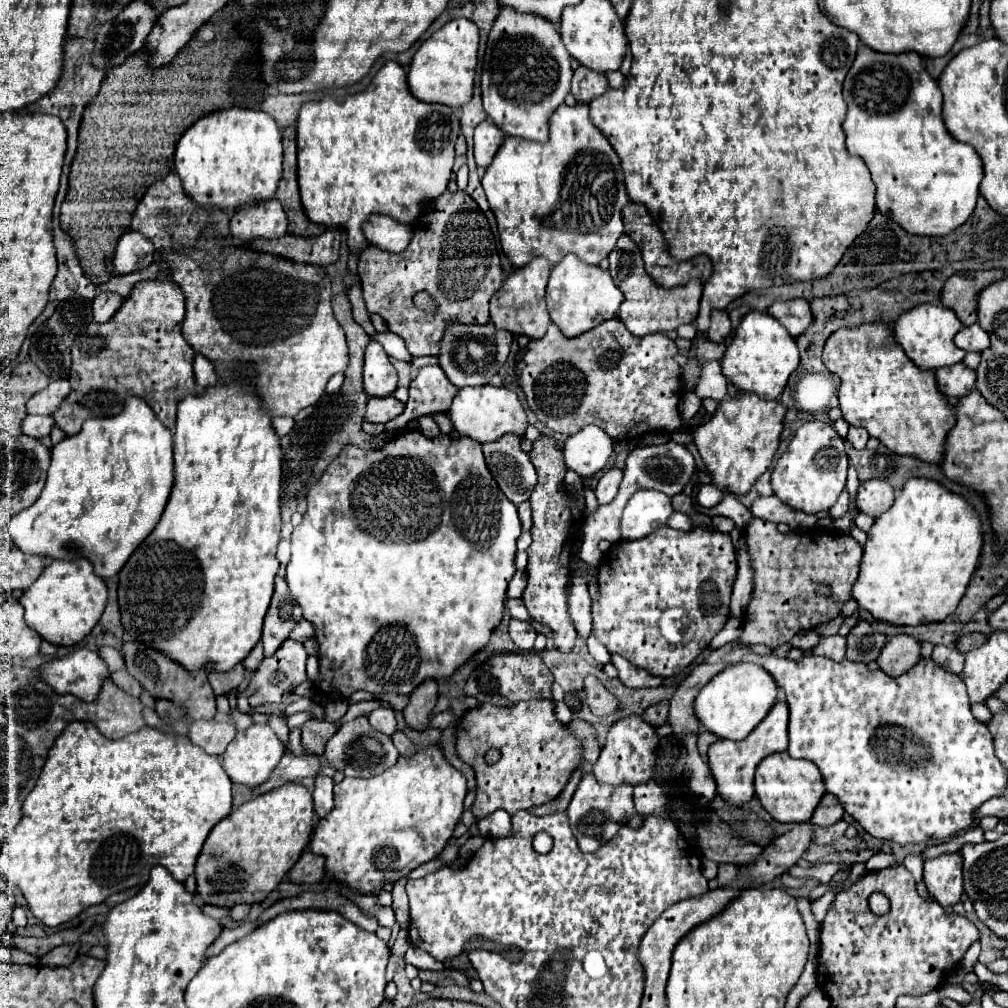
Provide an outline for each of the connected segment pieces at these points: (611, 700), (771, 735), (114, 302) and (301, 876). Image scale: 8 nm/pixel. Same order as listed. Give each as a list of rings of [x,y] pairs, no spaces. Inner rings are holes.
[[[586,676],[584,678],[584,692],[588,696],[588,706],[592,714],[596,716],[606,716],[614,710],[618,710],[618,700],[602,686],[602,682],[596,676]]]
[[[778,700],[766,714],[766,718],[744,740],[740,742],[718,740],[710,746],[708,762],[720,796],[734,806],[748,802],[754,796],[754,770],[758,762],[768,754],[784,752],[786,748],[788,748],[788,704],[784,700]]]
[[[102,292],[94,298],[92,302],[92,314],[96,322],[108,322],[112,318],[112,314],[120,308],[122,304],[122,296],[114,294],[114,292]]]
[[[304,850],[302,858],[288,872],[288,878],[296,884],[302,884],[302,882],[314,884],[314,882],[320,882],[324,874],[326,874],[326,858],[310,850]]]

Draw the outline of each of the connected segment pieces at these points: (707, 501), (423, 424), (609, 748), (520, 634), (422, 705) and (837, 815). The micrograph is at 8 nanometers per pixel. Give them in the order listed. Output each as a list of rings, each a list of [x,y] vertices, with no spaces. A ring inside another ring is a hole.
[[[704,484],[704,486],[700,486],[700,490],[698,490],[696,502],[698,502],[698,506],[710,510],[710,508],[714,508],[722,498],[724,498],[724,490],[720,490],[716,484]]]
[[[422,416],[422,418],[420,418],[420,430],[422,430],[426,436],[438,436],[438,434],[440,434],[438,424],[436,424],[430,416]]]
[[[630,714],[620,720],[616,720],[606,734],[604,748],[600,752],[598,762],[594,764],[594,774],[598,782],[604,784],[620,784],[620,782],[630,782],[630,784],[640,784],[652,778],[652,766],[654,766],[654,748],[658,746],[658,736],[654,726],[650,726],[640,714]]]
[[[512,618],[508,624],[508,634],[512,638],[512,642],[520,648],[520,650],[532,650],[534,640],[536,640],[536,630],[532,628],[530,622],[522,622]]]
[[[432,678],[424,680],[408,696],[408,704],[404,708],[404,720],[410,728],[414,728],[414,730],[428,728],[428,714],[432,712],[434,704],[436,704],[436,696],[438,696],[438,688]]]
[[[824,794],[818,808],[814,810],[810,822],[816,826],[830,826],[830,824],[838,822],[842,818],[842,814],[844,814],[844,808],[838,802],[838,798],[834,794]]]

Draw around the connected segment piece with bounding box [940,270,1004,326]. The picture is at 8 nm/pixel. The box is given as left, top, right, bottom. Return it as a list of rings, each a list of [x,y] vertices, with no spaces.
[[[976,270],[976,272],[952,274],[940,292],[940,300],[946,308],[956,312],[956,316],[964,326],[970,326],[978,320],[976,318],[978,292],[982,290],[982,286],[988,286],[1000,278],[1004,278],[1002,270]]]

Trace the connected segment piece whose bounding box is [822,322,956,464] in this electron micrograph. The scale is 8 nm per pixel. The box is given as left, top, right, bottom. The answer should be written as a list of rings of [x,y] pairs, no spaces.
[[[872,322],[872,324],[836,330],[824,344],[822,362],[830,372],[838,374],[842,380],[840,392],[838,392],[840,410],[844,414],[844,420],[850,426],[866,428],[872,438],[878,438],[888,450],[892,450],[896,454],[908,454],[908,456],[916,456],[924,462],[940,464],[942,454],[944,454],[946,434],[956,424],[954,412],[948,406],[946,396],[942,396],[940,390],[936,388],[934,372],[918,368],[904,354],[902,346],[892,340],[892,324]]]

